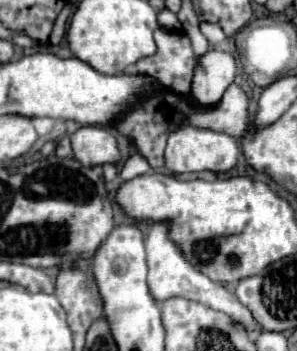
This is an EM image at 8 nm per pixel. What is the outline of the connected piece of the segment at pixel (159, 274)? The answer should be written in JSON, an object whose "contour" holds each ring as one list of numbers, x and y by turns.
{"contour":[[166,223,150,225,148,235,146,235,146,263,148,263,148,289,150,289,150,295,158,303,162,303,170,297,184,297,184,299,200,301,212,309,228,313,230,317,240,321,248,331,252,331,252,329,260,331,260,327,252,319,252,313,248,313,248,309,244,309,244,305,240,305,240,301,236,299,234,293,230,293,222,283,216,283,216,281,212,283,208,277,204,277,204,273,196,273,196,269,192,269,192,265,188,265,188,261,184,261,184,255,176,249,176,245,172,245,172,241,168,241]]}

